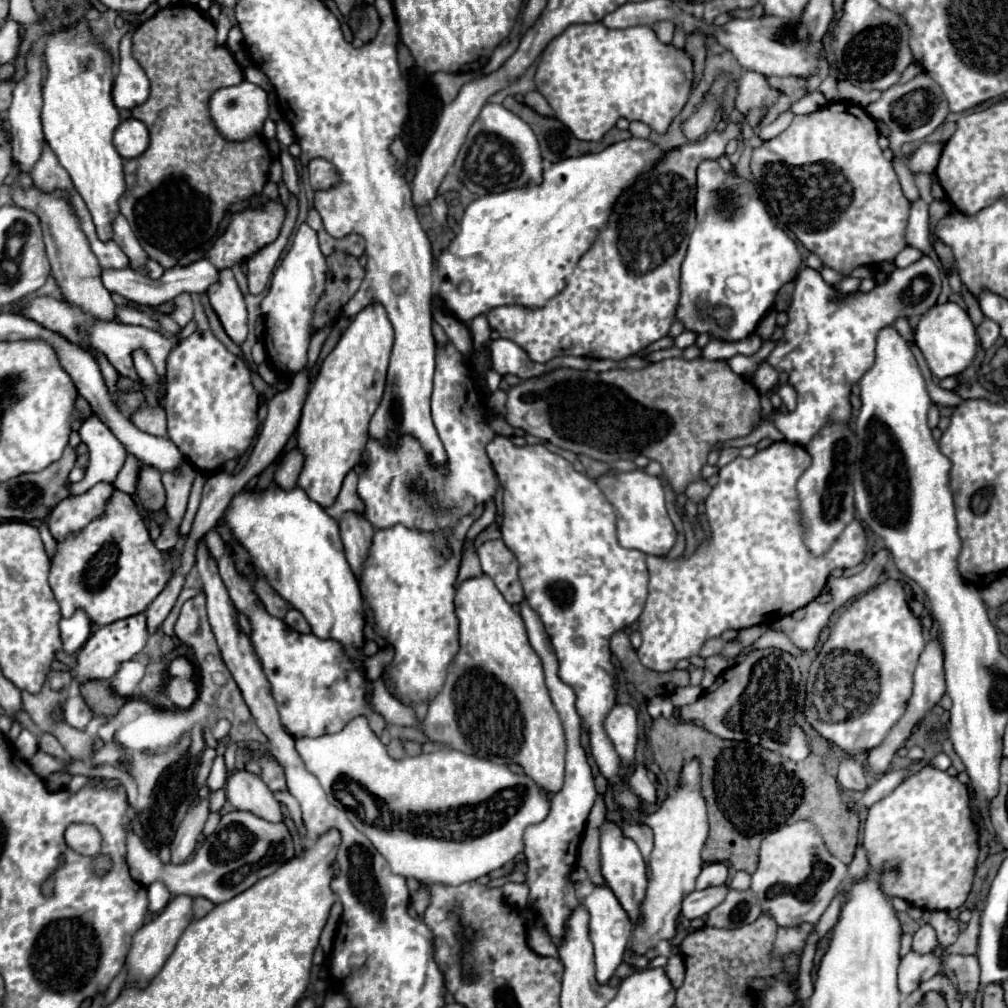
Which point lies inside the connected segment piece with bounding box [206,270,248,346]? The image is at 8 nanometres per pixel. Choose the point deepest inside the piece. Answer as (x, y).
(226, 300)

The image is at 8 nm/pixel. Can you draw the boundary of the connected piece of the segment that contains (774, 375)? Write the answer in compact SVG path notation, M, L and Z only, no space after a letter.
M760 364L756 374L754 374L754 386L760 390L760 392L770 392L774 390L776 386L780 384L780 376L778 372L770 366L770 364Z

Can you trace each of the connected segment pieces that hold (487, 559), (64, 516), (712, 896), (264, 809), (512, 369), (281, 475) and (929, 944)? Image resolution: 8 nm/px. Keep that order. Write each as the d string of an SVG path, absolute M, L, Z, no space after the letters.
M488 540L478 548L478 558L484 574L488 574L496 588L502 592L506 602L520 604L524 600L524 590L518 578L518 560L504 546L502 540Z
M100 482L80 496L64 498L48 518L48 528L54 540L62 542L66 540L66 536L78 534L92 520L104 516L112 492L114 492L114 484Z
M716 886L710 890L700 890L700 892L688 894L682 902L680 918L694 920L694 918L708 914L714 906L718 906L718 902L722 902L722 898L726 898L726 892L728 892L726 886Z
M246 770L232 772L228 776L226 798L236 810L252 812L254 816L274 824L284 820L282 806L274 798L272 790L256 774L250 774Z
M504 338L490 342L490 360L492 360L494 370L502 376L516 374L528 380L528 378L536 378L550 372L544 364L532 362L522 348L518 348L514 342L504 340Z
M296 448L290 450L282 458L282 462L280 462L280 466L278 466L276 474L274 474L274 484L278 484L282 490L292 490L296 486L298 474L302 470L302 462L304 462L302 454Z
M922 924L918 928L918 932L914 934L914 944L912 944L912 950L916 952L930 952L934 950L938 944L938 938L936 938L936 930L930 926L930 924Z

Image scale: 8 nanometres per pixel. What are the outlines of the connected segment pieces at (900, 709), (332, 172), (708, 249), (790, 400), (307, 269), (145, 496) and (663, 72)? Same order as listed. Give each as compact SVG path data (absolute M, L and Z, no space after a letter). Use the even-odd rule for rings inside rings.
M888 578L874 586L868 594L854 600L852 606L836 620L828 642L812 662L810 678L806 684L806 720L824 738L848 754L866 752L880 746L906 712L914 686L912 676L925 644L922 626L910 609L904 582Z
M314 158L310 164L310 184L314 190L330 190L340 182L340 174L334 168L334 164L322 160L322 158Z
M716 160L698 166L694 210L696 228L682 262L676 318L694 334L710 334L724 342L744 340L774 306L778 290L796 278L802 268L802 254L796 242L774 224L756 186L736 172L724 172ZM696 302L736 302L736 324L724 330L702 320L694 310Z
M782 384L782 386L778 388L778 394L780 394L780 398L782 398L784 408L786 408L788 412L794 412L794 410L796 410L796 390L794 390L794 386L792 386L792 384Z
M302 224L294 236L290 252L274 270L270 290L262 300L262 316L266 324L264 346L270 356L270 364L280 372L296 374L306 366L308 344L314 334L312 318L316 312L316 304L326 290L326 272L328 262L326 256L320 252L316 232L308 224Z
M140 466L140 480L138 480L138 494L136 498L146 510L160 510L166 502L164 486L160 482L158 470L150 470L148 466Z
M602 22L572 24L560 36L552 38L540 54L538 74L534 76L536 90L546 98L558 118L578 140L598 142L614 128L618 118L640 120L656 132L666 132L672 118L688 102L694 80L694 60L684 48L664 44L650 26L632 26L624 30L610 30Z

